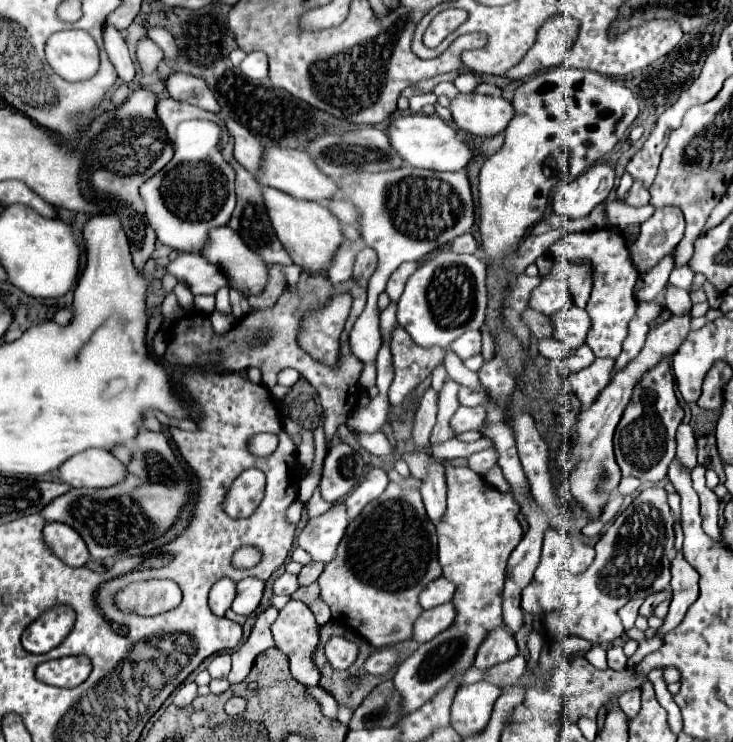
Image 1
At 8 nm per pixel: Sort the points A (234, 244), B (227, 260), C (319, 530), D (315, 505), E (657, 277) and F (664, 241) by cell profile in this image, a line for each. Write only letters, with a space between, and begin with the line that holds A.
A B
C
D
E
F

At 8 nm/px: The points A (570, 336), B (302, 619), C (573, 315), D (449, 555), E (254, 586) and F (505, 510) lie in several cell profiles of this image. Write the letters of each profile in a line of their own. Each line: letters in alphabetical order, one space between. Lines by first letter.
A C
B
D F
E

